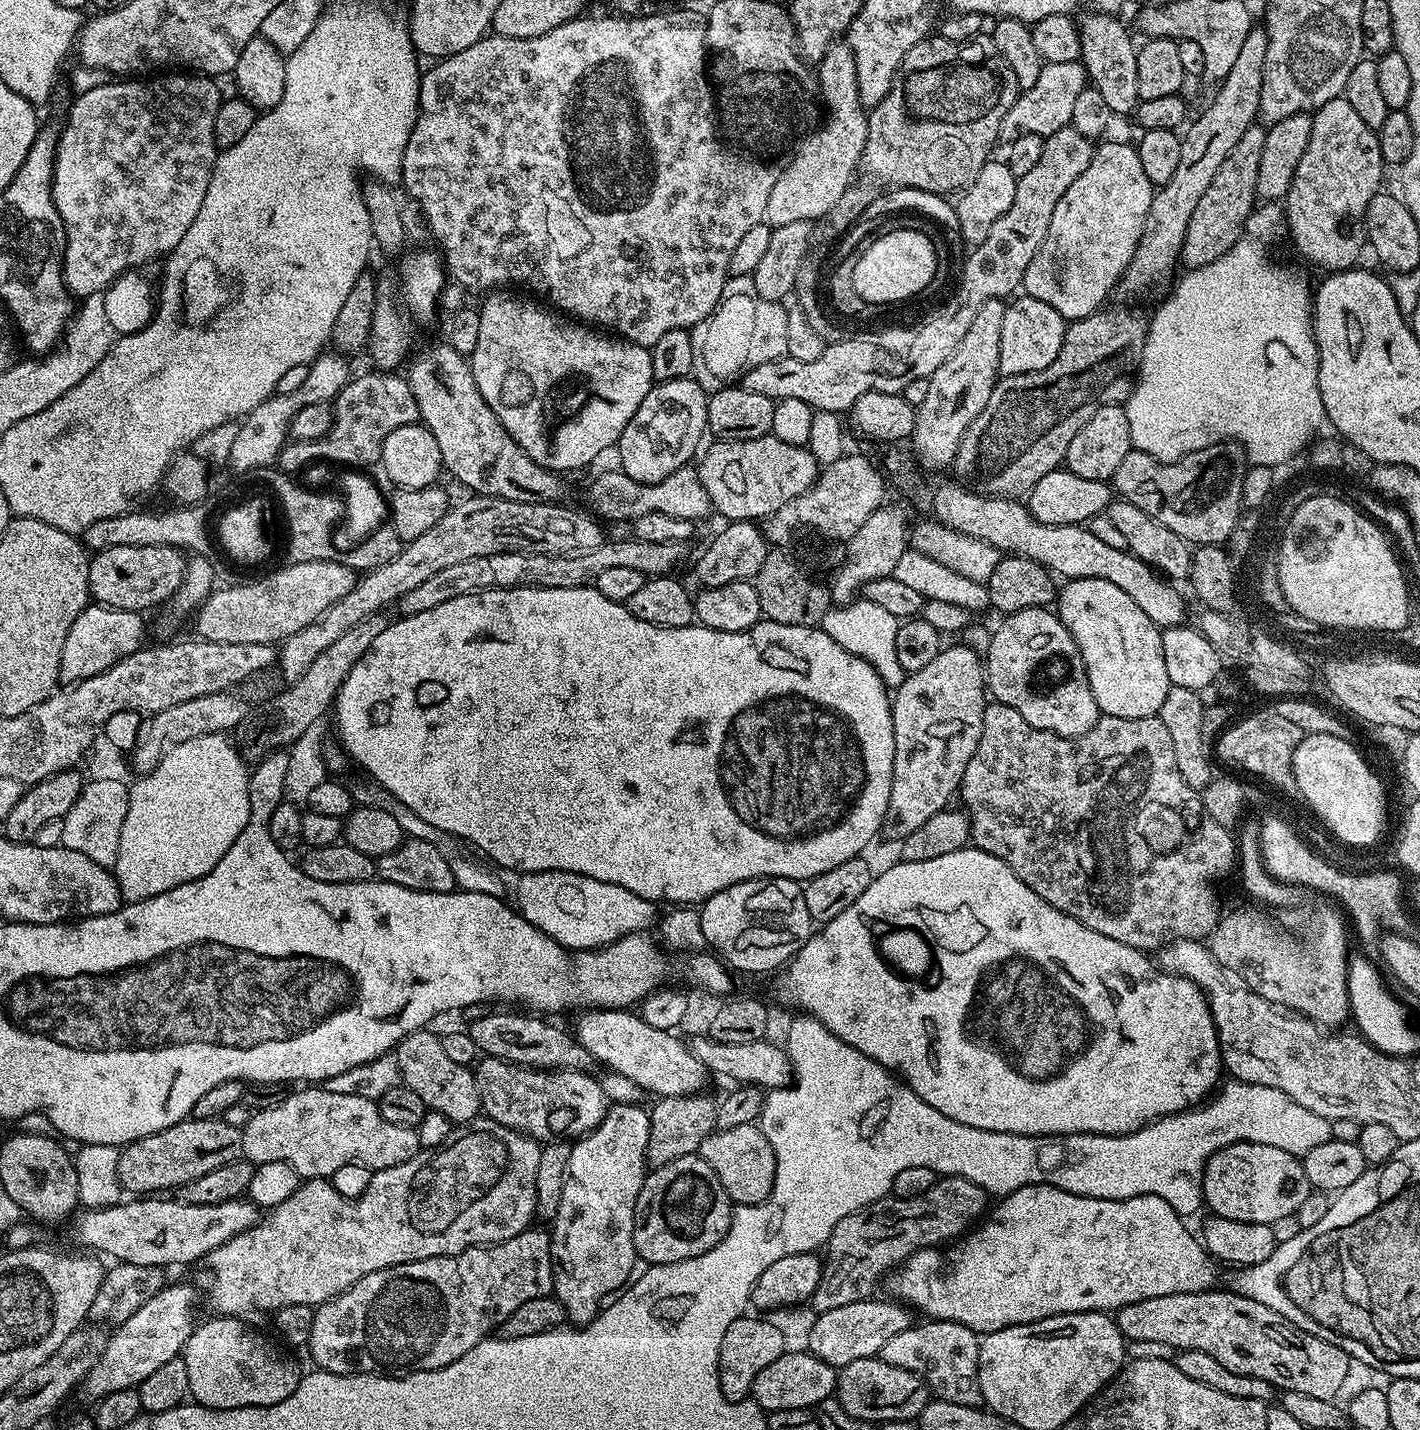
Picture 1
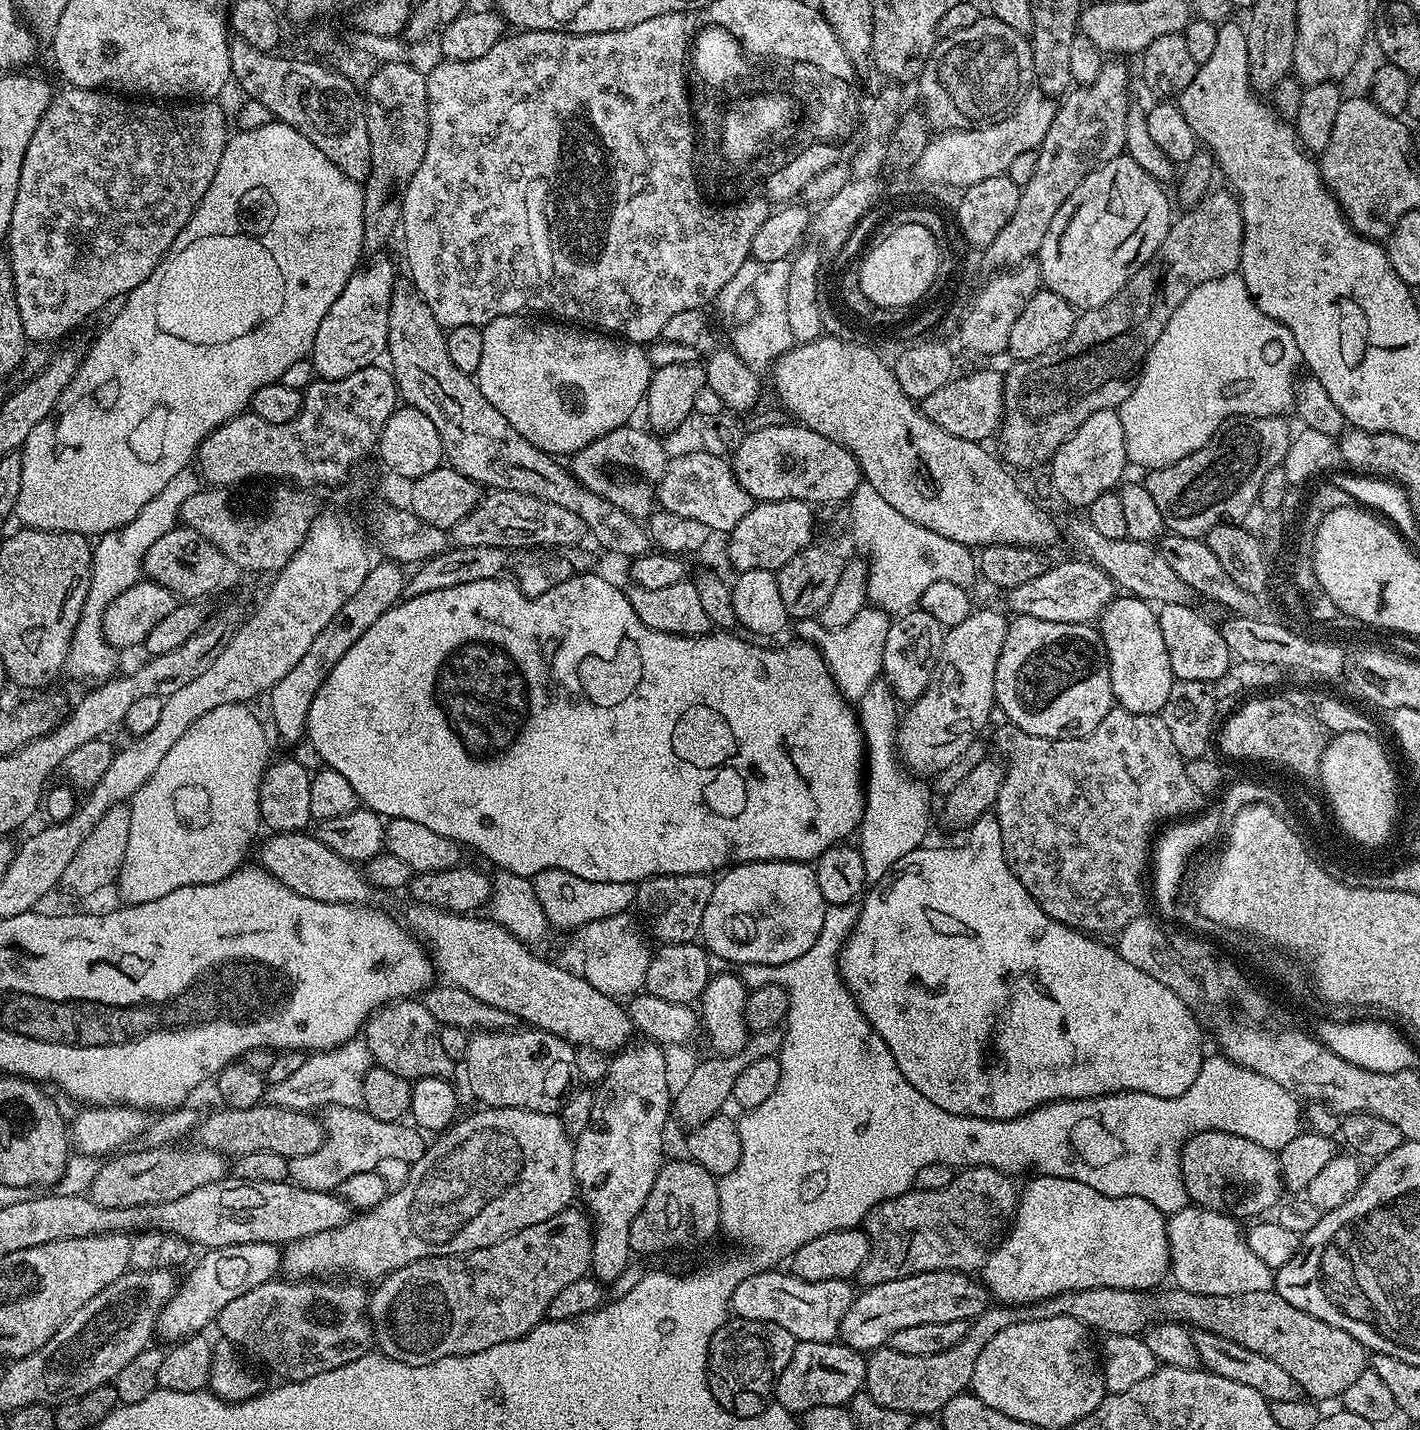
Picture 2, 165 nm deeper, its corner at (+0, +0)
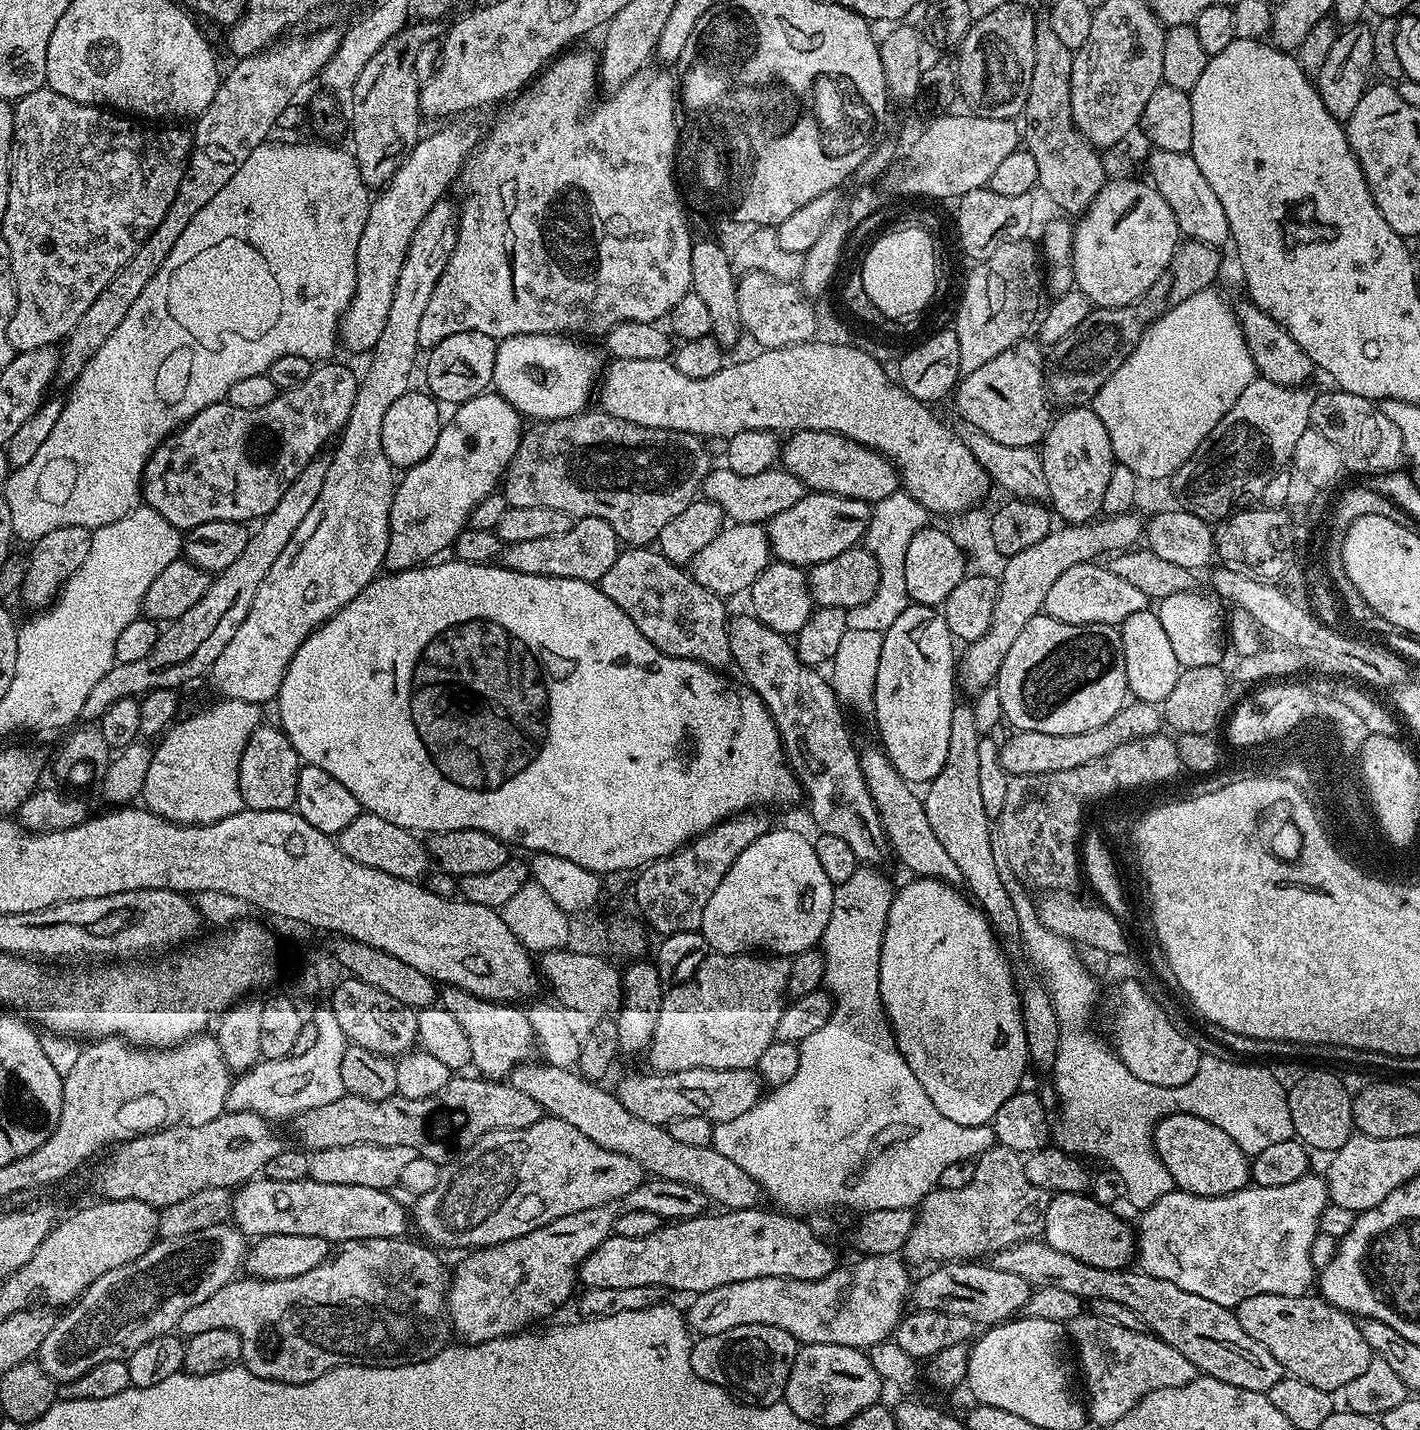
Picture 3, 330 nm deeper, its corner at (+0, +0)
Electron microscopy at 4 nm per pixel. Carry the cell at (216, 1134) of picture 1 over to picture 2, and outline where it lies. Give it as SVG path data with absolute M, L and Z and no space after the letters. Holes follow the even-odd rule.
M262 1102L250 1110L234 1110L233 1108L217 1107L217 1112L211 1111L198 1129L199 1143L203 1147L220 1153L225 1158L235 1158L242 1154L254 1154L254 1150L274 1150L274 1154L287 1156L289 1160L298 1158L302 1154L314 1154L324 1141L324 1126L316 1120L311 1111L296 1112L293 1108L277 1108L275 1104Z

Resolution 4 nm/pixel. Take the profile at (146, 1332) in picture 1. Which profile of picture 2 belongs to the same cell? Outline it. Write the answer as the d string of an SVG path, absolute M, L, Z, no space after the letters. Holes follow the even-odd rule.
M266 1242L210 1248L201 1256L204 1257L200 1261L197 1259L187 1269L188 1277L179 1281L176 1292L170 1302L166 1302L156 1323L159 1335L164 1335L168 1342L179 1342L203 1333L204 1327L211 1325L229 1302L234 1302L234 1298L242 1298L246 1290L254 1290L254 1286L262 1286L267 1280L273 1279L282 1268L281 1249Z

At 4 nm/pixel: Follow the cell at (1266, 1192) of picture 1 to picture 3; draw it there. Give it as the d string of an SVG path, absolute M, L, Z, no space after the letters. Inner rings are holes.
M1175 1112L1162 1117L1156 1123L1153 1136L1156 1153L1162 1158L1166 1170L1170 1170L1173 1185L1179 1191L1199 1196L1225 1196L1249 1187L1252 1179L1250 1158L1226 1134L1210 1122L1198 1118L1189 1112Z

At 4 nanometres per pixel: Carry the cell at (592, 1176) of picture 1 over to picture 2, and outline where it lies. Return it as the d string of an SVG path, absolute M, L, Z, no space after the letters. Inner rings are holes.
M640 1042L644 1044L629 1043L620 1049L608 1061L608 1072L604 1079L598 1084L594 1095L594 1114L590 1114L590 1126L586 1126L586 1130L582 1130L582 1134L575 1137L574 1147L574 1170L576 1171L576 1187L578 1189L579 1199L584 1199L583 1207L586 1209L592 1221L592 1267L595 1279L601 1282L609 1282L608 1280L616 1280L628 1268L628 1256L633 1255L630 1246L630 1226L634 1222L634 1218L638 1218L638 1210L642 1210L642 1206L646 1206L646 1198L650 1198L650 1190L654 1190L654 1182L658 1178L662 1165L665 1163L664 1156L664 1127L668 1124L668 1116L670 1120L670 1109L674 1104L674 1088L668 1085L668 1060L664 1057L665 1049L655 1042Z

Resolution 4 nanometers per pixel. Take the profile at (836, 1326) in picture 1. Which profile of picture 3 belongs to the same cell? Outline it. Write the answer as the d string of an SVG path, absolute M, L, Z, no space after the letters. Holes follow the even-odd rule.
M944 1262L933 1272L928 1272L920 1281L913 1283L910 1288L910 1304L917 1312L922 1310L938 1310L942 1314L962 1314L962 1318L970 1318L973 1325L991 1326L1002 1324L1005 1320L1013 1319L1023 1313L1026 1302L1034 1291L1026 1278L1018 1278L1018 1274L1009 1274L1007 1270L994 1270L988 1262Z

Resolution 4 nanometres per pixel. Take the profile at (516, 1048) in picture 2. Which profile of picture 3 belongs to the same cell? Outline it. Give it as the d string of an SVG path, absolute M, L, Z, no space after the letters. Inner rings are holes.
M447 986L439 989L438 1004L439 1007L450 1010L462 1030L466 1030L466 1038L470 1038L471 1067L483 1079L503 1081L511 1077L519 1064L529 1063L537 1055L538 1045L534 1028L530 1026L528 1013L523 1007L515 1003L494 1004L461 988Z

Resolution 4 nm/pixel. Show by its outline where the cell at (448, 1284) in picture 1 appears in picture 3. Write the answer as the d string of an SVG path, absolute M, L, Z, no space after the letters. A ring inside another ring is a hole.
M648 1178L634 1190L630 1190L629 1194L624 1194L622 1198L615 1199L614 1202L604 1203L602 1206L590 1206L590 1210L566 1214L566 1218L558 1218L538 1230L530 1230L530 1234L522 1238L514 1238L501 1244L491 1244L489 1248L469 1251L465 1255L468 1257L457 1266L456 1272L454 1268L450 1276L446 1303L452 1331L457 1337L461 1336L464 1344L481 1344L503 1336L523 1333L529 1326L535 1325L532 1324L535 1320L544 1320L547 1316L554 1315L571 1298L572 1287L577 1287L578 1284L580 1265L589 1254L598 1250L598 1246L602 1246L602 1242L606 1242L609 1236L613 1235L616 1220L622 1214L639 1210L643 1213L652 1213L661 1220L674 1222L678 1219L703 1215L709 1204L707 1196L684 1183Z

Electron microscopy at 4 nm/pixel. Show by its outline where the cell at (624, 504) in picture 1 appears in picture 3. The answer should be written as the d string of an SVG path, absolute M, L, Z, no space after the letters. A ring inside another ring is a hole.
M727 466L713 467L702 485L703 499L719 504L725 517L734 524L764 524L782 514L782 510L790 510L790 506L794 506L794 502L801 500L805 494L803 482L782 466L773 466L760 474L745 477L732 473Z

